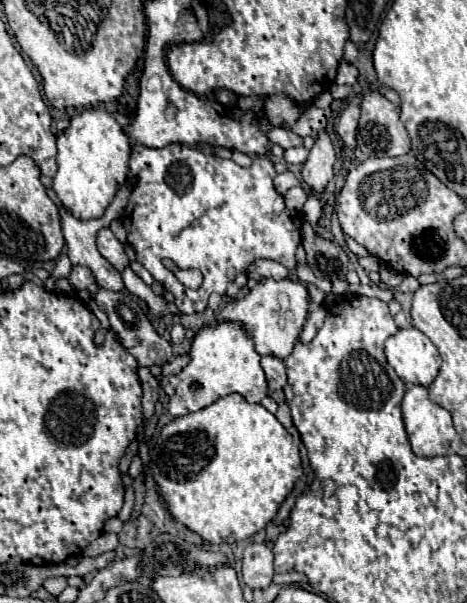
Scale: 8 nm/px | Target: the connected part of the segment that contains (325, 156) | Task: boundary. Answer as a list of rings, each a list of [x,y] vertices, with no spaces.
[[[319,131],[313,143],[313,149],[309,151],[307,161],[303,163],[303,181],[313,191],[323,191],[333,177],[333,163],[335,163],[335,151],[333,143],[329,139],[327,131]]]

